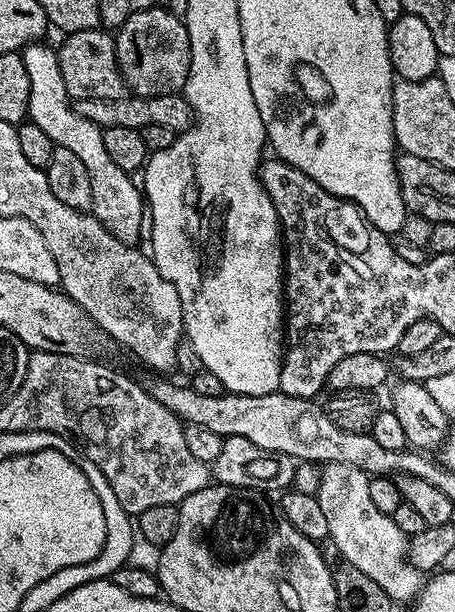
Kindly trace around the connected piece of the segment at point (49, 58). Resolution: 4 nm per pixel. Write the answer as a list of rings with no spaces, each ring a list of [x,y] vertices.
[[[45,41],[31,42],[21,51],[24,68],[28,68],[28,84],[30,85],[29,121],[35,122],[55,144],[71,149],[80,156],[84,168],[88,168],[88,176],[92,179],[92,211],[94,218],[116,240],[137,243],[138,237],[144,234],[144,194],[133,182],[131,175],[120,168],[108,157],[104,149],[102,127],[92,124],[92,120],[84,116],[72,105],[68,88],[64,86],[64,76],[61,75],[60,60],[57,49],[52,45],[45,46]]]

